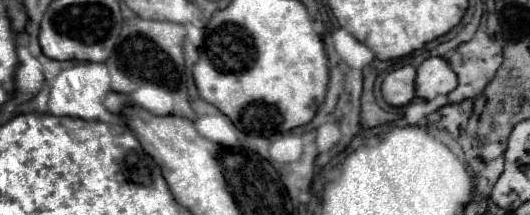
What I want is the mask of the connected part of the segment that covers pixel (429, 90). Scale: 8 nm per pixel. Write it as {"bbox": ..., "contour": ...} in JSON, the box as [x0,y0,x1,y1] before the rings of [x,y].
{"bbox":[417,57,457,101],"contour":[[[429,57],[417,69],[417,97],[431,101],[437,95],[447,95],[457,87],[457,75],[443,57]]]}

